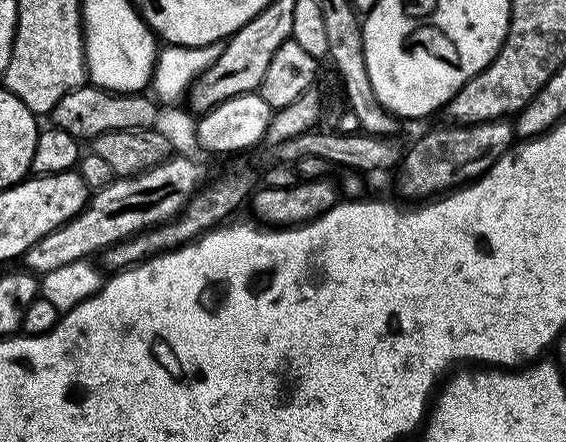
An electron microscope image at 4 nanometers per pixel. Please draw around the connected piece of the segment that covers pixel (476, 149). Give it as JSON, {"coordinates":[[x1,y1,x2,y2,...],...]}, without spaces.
{"coordinates":[[509,118,445,126,420,136,411,147,405,148,396,176,398,191,406,201,426,201,480,178,496,165,503,153,510,150,516,139,514,124]]}

